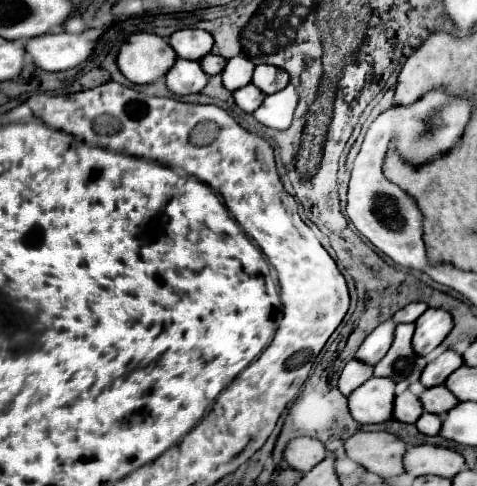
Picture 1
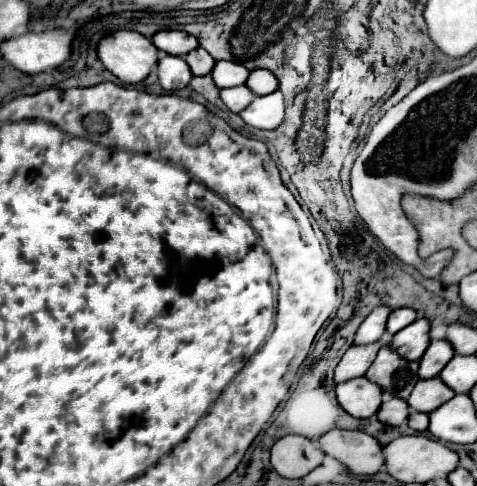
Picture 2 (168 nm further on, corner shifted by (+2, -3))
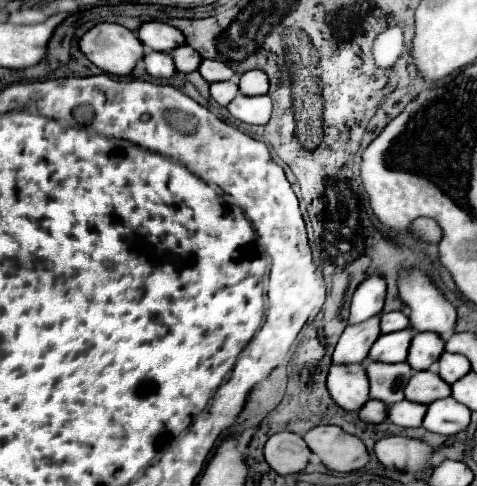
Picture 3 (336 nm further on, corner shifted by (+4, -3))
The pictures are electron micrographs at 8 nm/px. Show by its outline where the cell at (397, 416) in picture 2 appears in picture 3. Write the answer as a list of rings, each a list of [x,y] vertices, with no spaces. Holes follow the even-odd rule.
[[[367,400],[359,410],[359,418],[369,424],[379,424],[387,418],[387,406],[379,400]]]

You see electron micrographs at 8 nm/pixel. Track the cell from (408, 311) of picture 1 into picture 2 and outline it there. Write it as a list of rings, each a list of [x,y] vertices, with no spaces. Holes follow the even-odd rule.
[[[397,308],[391,312],[391,316],[387,320],[387,332],[397,334],[399,330],[403,330],[411,322],[415,322],[415,318],[417,318],[417,312],[413,308]]]

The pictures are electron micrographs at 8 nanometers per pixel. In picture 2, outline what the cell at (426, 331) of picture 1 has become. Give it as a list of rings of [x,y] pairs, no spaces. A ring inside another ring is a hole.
[[[419,318],[413,324],[409,324],[407,328],[399,330],[399,334],[393,336],[391,344],[405,360],[419,360],[423,356],[423,352],[427,350],[427,346],[431,344],[429,330],[431,330],[429,320]]]

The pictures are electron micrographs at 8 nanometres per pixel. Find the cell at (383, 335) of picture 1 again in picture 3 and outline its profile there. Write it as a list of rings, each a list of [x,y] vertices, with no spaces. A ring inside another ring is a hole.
[[[369,274],[353,292],[349,304],[349,324],[359,324],[383,310],[385,280],[381,274]]]

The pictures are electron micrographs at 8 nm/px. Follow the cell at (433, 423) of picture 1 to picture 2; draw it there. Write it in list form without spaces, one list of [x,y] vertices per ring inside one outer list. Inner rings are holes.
[[[411,412],[407,424],[409,424],[413,430],[417,430],[417,432],[425,432],[425,430],[429,428],[429,416],[427,416],[427,414],[421,414],[421,412],[419,412],[419,414],[417,414],[417,412]]]

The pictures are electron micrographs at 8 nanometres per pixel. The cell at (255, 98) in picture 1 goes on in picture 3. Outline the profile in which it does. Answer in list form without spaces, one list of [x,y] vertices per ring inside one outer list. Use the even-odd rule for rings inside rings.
[[[225,80],[225,82],[213,82],[209,86],[209,92],[211,92],[211,98],[215,102],[219,102],[221,106],[227,106],[239,94],[239,88],[237,88],[235,82]]]

